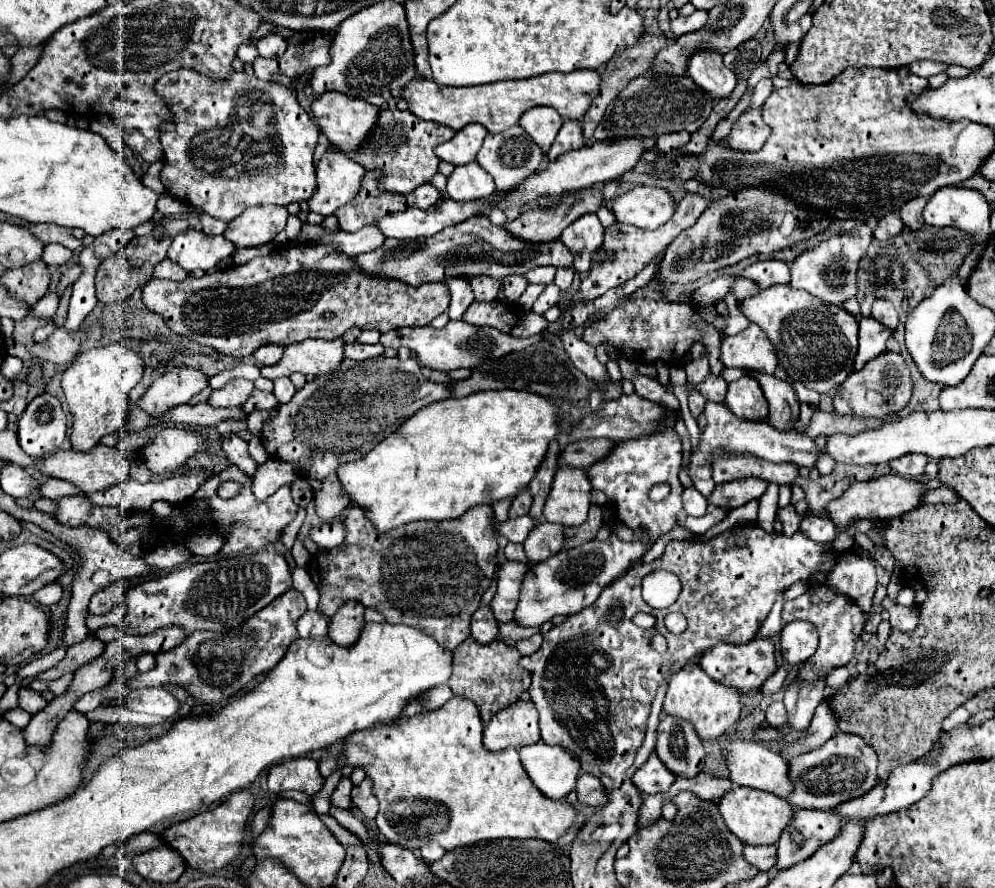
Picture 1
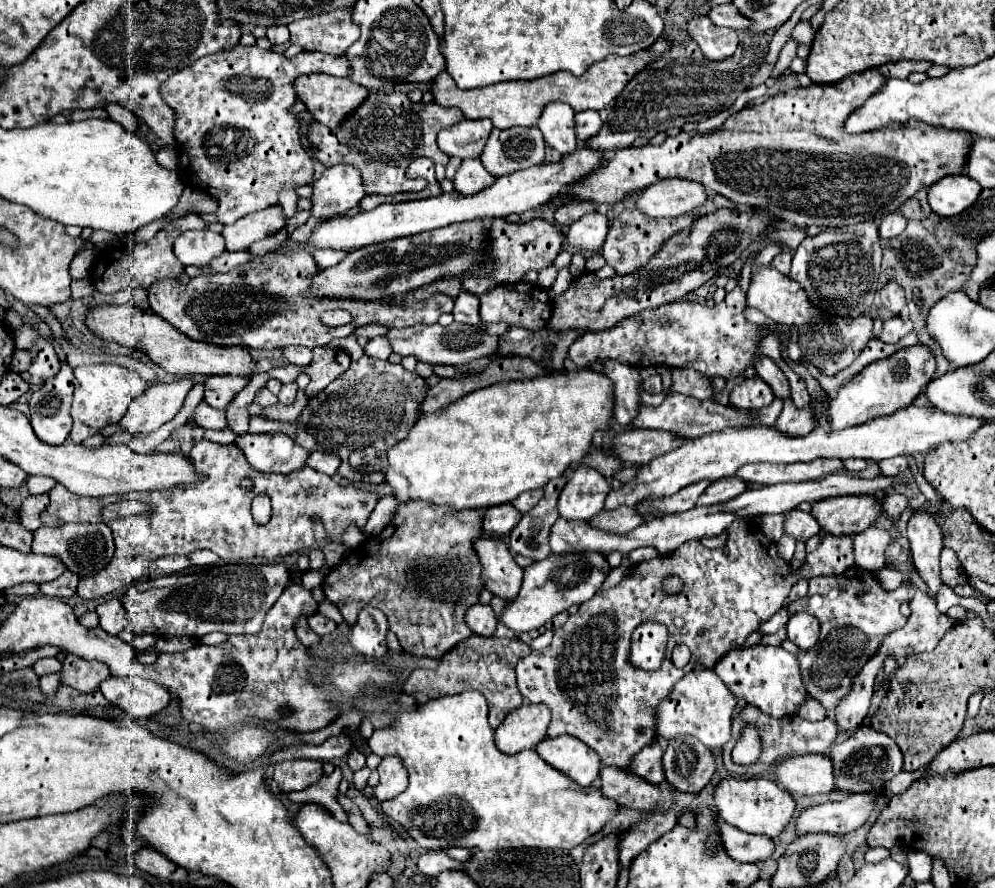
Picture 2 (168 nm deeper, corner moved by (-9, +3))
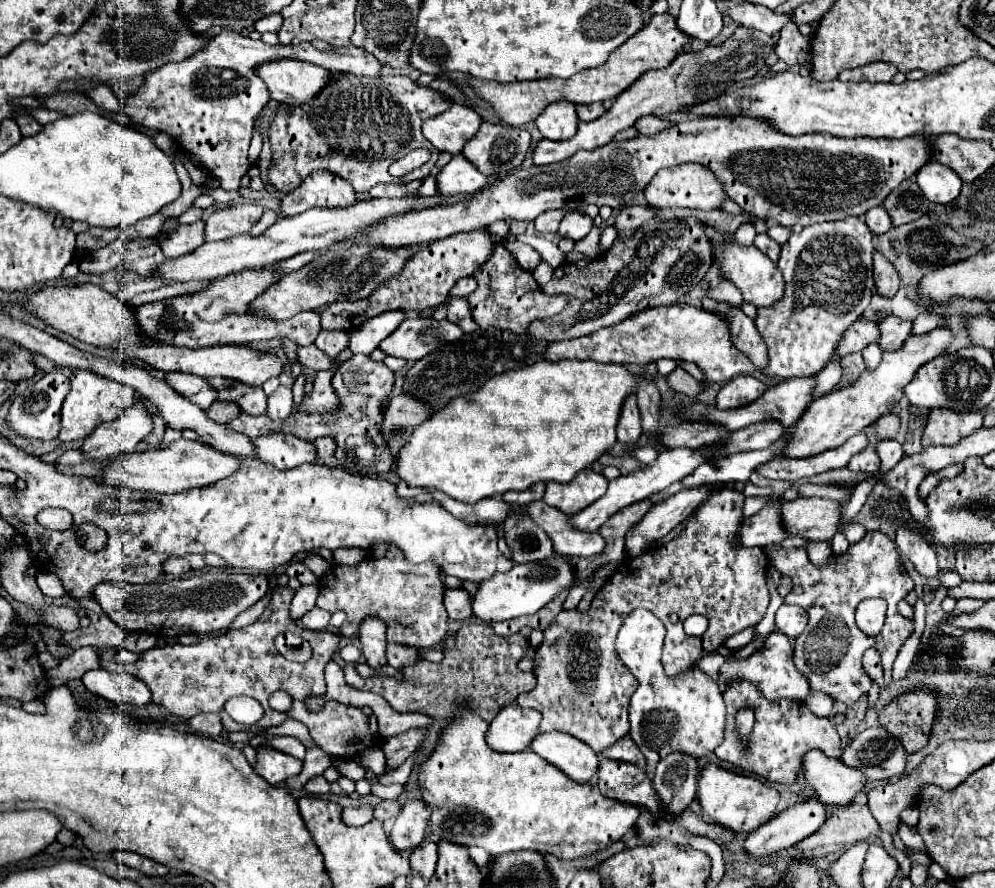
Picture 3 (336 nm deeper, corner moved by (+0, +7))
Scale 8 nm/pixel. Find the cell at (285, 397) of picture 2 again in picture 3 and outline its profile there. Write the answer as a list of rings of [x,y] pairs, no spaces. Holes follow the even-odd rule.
[[[278,386],[274,394],[268,396],[268,416],[272,420],[284,420],[292,414],[294,402],[292,402],[292,390],[286,386]]]

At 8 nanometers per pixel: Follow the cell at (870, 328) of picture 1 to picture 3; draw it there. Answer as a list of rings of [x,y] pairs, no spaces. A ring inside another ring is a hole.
[[[886,316],[884,320],[878,322],[880,326],[880,338],[878,338],[878,346],[884,352],[894,352],[898,350],[904,340],[910,336],[910,328],[912,322],[910,320],[900,320],[898,316]]]

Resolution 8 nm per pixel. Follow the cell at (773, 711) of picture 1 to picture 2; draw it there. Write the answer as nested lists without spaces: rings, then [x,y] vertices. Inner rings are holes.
[[[807,698],[803,702],[803,706],[799,706],[797,714],[803,716],[803,718],[807,718],[807,720],[811,720],[811,722],[819,722],[819,720],[827,718],[827,710],[817,700],[813,700],[813,698]]]

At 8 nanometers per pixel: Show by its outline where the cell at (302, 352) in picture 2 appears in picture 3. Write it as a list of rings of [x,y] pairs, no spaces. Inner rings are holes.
[[[314,344],[306,346],[306,348],[298,348],[296,360],[302,366],[308,366],[312,370],[326,370],[326,368],[330,368],[330,358],[322,350],[318,350]]]

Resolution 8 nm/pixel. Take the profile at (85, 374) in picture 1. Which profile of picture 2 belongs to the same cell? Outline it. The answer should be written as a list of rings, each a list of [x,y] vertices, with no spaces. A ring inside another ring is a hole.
[[[89,364],[89,366],[77,366],[75,378],[79,380],[79,388],[75,390],[73,406],[71,406],[71,418],[73,418],[73,430],[71,440],[75,444],[81,444],[89,436],[97,434],[107,424],[117,424],[123,414],[127,412],[133,398],[141,396],[147,388],[147,384],[129,368],[115,366],[115,364]]]

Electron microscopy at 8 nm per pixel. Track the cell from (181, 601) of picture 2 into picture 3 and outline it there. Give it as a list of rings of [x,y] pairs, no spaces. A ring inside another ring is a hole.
[[[204,572],[186,580],[128,584],[125,581],[102,582],[94,588],[94,598],[102,610],[126,632],[146,632],[152,626],[172,628],[178,634],[210,634],[228,628],[228,624],[268,592],[268,578],[244,572]]]

